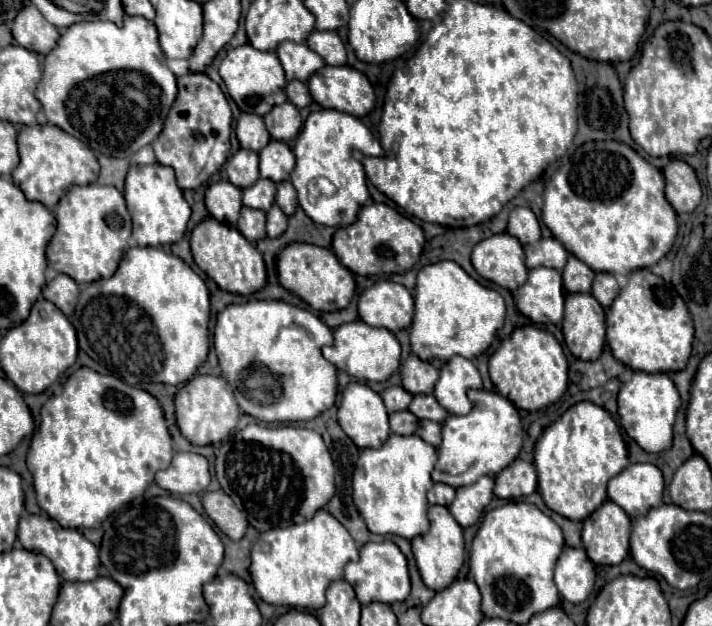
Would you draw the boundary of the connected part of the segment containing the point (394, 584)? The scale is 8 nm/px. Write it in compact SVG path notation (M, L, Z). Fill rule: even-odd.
M393 541L365 543L361 547L361 551L359 551L359 559L353 561L353 563L347 563L345 579L353 585L353 589L357 593L357 599L363 605L371 603L371 601L381 601L381 603L403 601L411 591L407 559L405 559L401 549Z

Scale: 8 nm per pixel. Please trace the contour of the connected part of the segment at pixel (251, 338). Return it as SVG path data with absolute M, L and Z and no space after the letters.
M247 301L229 305L217 315L213 329L215 351L221 373L231 385L239 407L259 421L309 421L333 407L337 397L337 369L321 355L321 347L331 343L333 331L309 309L285 301Z

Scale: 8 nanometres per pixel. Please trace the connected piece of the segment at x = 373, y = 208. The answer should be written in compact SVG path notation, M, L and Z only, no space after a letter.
M387 203L363 205L357 213L355 223L337 229L333 235L335 255L355 275L389 275L409 271L419 261L423 243L423 229Z

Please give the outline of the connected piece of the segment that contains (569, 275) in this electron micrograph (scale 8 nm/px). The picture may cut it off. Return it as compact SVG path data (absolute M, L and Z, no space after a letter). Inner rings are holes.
M569 255L567 265L563 269L563 287L569 293L587 293L591 291L591 283L593 283L595 273L575 255Z

